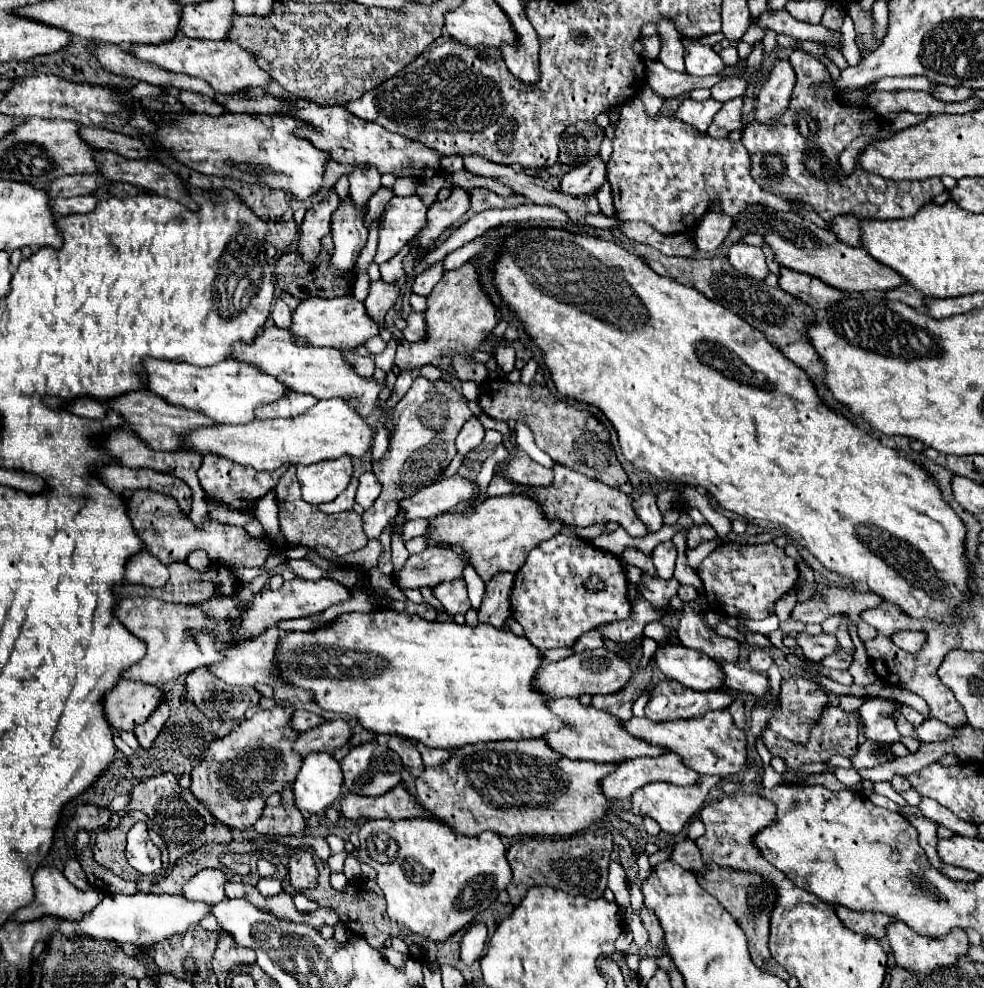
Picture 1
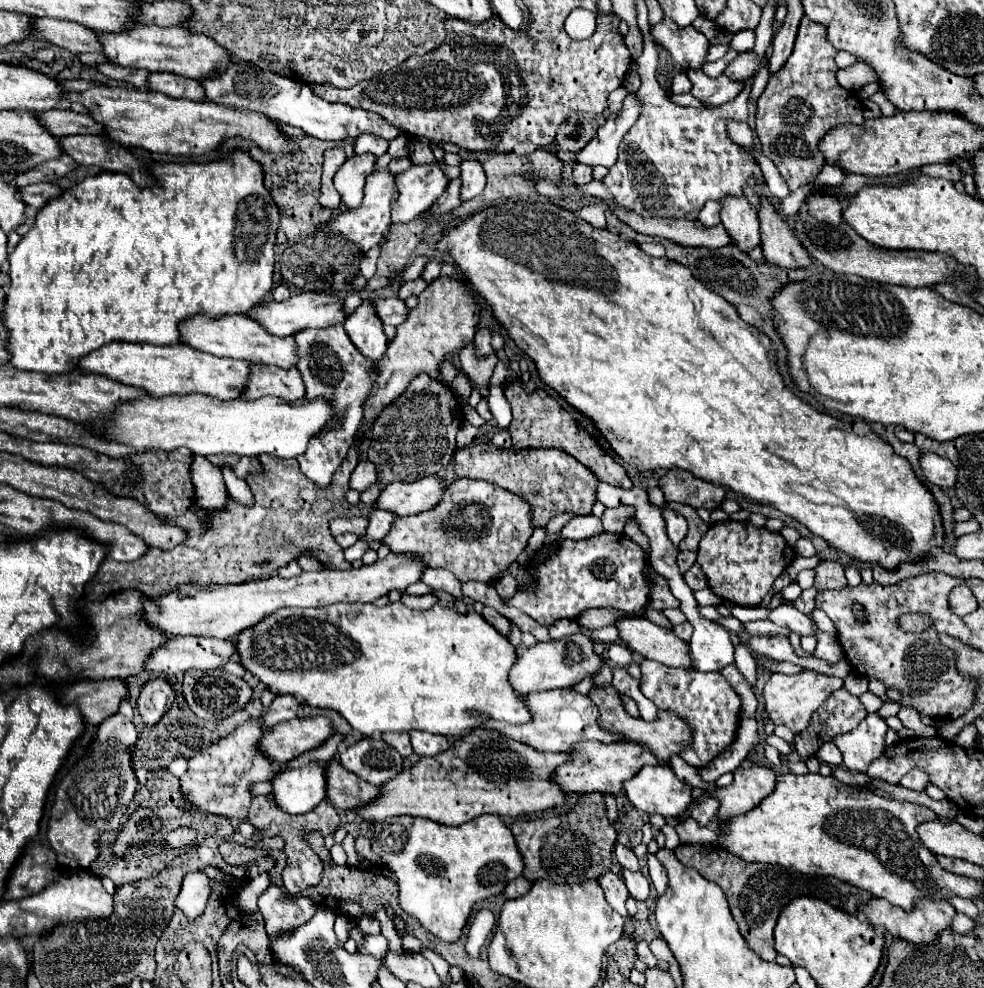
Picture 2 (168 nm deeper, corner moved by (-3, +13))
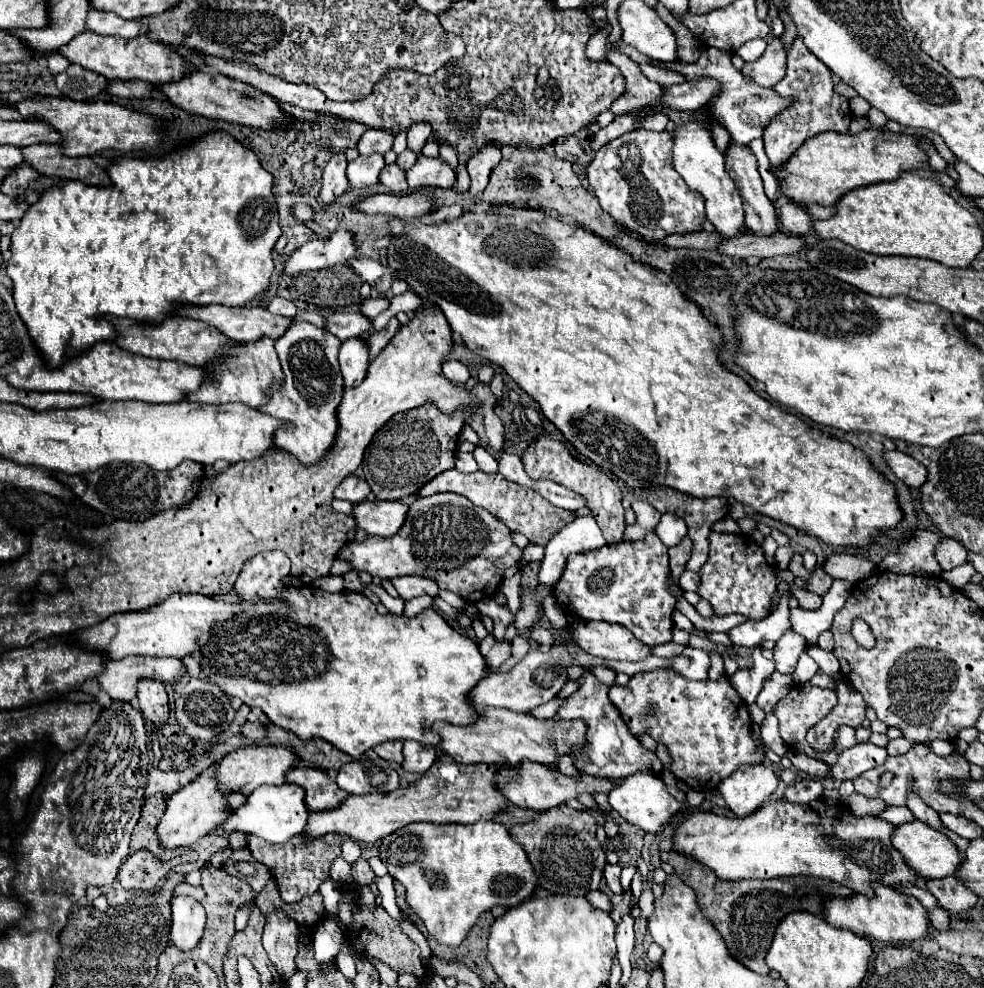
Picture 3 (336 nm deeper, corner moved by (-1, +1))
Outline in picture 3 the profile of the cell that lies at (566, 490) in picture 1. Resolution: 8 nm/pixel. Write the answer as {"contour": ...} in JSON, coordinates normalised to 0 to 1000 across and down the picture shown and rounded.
{"contour":[[[457,474],[453,478],[449,478],[449,482],[443,482],[441,486],[437,486],[437,490],[433,490],[425,502],[437,502],[443,498],[463,498],[474,502],[478,508],[482,508],[484,512],[494,514],[496,518],[500,518],[502,522],[510,524],[512,530],[516,530],[516,534],[520,534],[520,538],[528,538],[533,540],[539,551],[549,551],[555,553],[559,549],[559,545],[573,534],[577,528],[585,526],[585,520],[581,516],[573,516],[563,512],[561,508],[557,508],[555,504],[551,504],[545,496],[541,494],[533,494],[524,488],[514,486],[510,480],[494,480],[494,478],[480,478],[480,480],[472,480],[463,474]]]}

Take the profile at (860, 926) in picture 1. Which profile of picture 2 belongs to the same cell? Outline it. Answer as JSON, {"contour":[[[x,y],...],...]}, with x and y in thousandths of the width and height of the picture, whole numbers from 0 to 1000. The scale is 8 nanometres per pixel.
{"contour":[[[693,854],[685,858],[685,864],[693,874],[705,879],[715,889],[720,889],[722,893],[730,895],[736,901],[742,923],[752,939],[752,945],[756,947],[762,962],[766,962],[774,972],[787,972],[791,968],[791,964],[787,962],[785,943],[787,943],[793,921],[807,909],[813,909],[813,907],[833,909],[839,915],[846,915],[848,919],[854,919],[862,925],[868,925],[874,915],[880,915],[886,909],[884,903],[874,901],[862,893],[850,891],[846,887],[823,887],[823,885],[815,885],[795,877],[754,872],[752,868],[744,866],[736,858],[730,858],[728,854]]]}

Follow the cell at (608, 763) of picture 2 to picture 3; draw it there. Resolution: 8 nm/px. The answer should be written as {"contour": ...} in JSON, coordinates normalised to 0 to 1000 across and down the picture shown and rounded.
{"contour":[[[535,771],[528,773],[520,779],[508,779],[506,785],[506,798],[508,802],[526,818],[541,818],[541,820],[559,820],[563,816],[573,814],[575,810],[587,808],[591,802],[606,804],[606,802],[620,802],[626,796],[624,789],[618,787],[608,787],[600,783],[589,783],[589,787],[583,785],[573,785],[567,777],[549,773],[549,771]]]}

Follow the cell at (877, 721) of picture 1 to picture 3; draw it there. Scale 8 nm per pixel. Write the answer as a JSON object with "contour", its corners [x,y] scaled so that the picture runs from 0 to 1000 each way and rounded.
{"contour":[[[874,751],[874,753],[854,761],[852,771],[846,775],[846,787],[852,791],[868,789],[876,781],[898,773],[900,765],[902,765],[900,757],[894,757],[886,751]]]}

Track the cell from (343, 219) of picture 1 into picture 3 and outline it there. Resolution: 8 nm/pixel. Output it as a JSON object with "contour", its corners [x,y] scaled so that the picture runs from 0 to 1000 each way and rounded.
{"contour":[[[384,156],[364,158],[360,164],[354,164],[354,184],[356,192],[370,192],[384,186],[384,176],[390,170],[390,160]]]}

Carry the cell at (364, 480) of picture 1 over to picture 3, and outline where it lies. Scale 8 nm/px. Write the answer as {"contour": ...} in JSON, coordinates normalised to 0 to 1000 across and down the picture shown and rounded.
{"contour":[[[362,480],[354,482],[339,498],[339,504],[346,504],[346,506],[354,506],[358,510],[366,508],[366,506],[372,506],[372,502],[376,500],[376,492],[372,488],[372,484],[366,484]]]}

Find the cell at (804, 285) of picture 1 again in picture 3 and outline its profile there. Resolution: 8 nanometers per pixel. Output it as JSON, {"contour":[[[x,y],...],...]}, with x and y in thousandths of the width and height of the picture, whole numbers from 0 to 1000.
{"contour":[[[742,146],[738,154],[738,174],[748,186],[756,202],[758,215],[758,231],[768,239],[785,239],[791,231],[791,217],[783,200],[776,196],[774,180],[770,174],[768,158],[760,148],[746,148]]]}

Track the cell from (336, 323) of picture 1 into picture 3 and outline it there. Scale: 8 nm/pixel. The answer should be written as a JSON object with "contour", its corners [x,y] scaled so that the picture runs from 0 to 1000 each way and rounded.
{"contour":[[[213,308],[209,312],[181,312],[179,318],[205,324],[240,346],[262,346],[266,342],[283,344],[287,336],[299,328],[299,322],[274,318],[266,310],[250,310],[242,314]]]}

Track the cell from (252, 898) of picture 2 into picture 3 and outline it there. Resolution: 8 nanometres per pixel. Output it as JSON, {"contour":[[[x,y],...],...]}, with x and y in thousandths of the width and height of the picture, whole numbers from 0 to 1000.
{"contour":[[[258,911],[246,915],[240,923],[240,941],[248,941],[250,935],[252,935],[252,929],[254,929],[254,923],[256,923],[256,917],[258,917]]]}

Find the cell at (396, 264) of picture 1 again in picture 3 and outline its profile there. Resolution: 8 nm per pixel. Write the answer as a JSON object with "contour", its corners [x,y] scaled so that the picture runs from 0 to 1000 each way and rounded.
{"contour":[[[467,168],[465,174],[463,174],[463,186],[461,186],[461,194],[467,194],[472,196],[478,188],[478,180],[476,180],[476,174],[474,174],[474,168]]]}

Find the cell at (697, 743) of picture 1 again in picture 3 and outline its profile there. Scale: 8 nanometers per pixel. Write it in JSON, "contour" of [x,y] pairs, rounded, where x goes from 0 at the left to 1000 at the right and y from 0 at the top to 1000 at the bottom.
{"contour":[[[596,680],[591,686],[587,686],[589,698],[577,704],[573,715],[565,721],[565,729],[581,729],[581,727],[591,727],[598,733],[598,743],[596,743],[596,755],[591,759],[585,759],[581,763],[583,775],[602,785],[612,785],[620,789],[634,789],[646,781],[661,781],[665,785],[673,783],[673,773],[669,765],[661,759],[657,759],[646,745],[640,743],[640,737],[632,729],[628,717],[620,710],[618,699],[620,696],[612,692],[604,682]]]}

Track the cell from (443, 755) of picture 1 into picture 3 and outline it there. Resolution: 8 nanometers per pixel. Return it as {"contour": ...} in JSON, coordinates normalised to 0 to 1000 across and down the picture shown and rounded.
{"contour":[[[423,749],[411,751],[411,771],[409,771],[411,779],[429,783],[441,773],[441,769],[443,769],[443,757],[425,753]]]}

